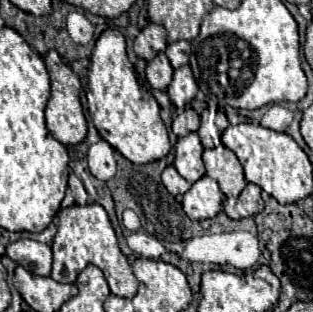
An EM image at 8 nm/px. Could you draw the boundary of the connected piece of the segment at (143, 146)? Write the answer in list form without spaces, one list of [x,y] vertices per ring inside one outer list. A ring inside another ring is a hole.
[[[106,29],[98,37],[90,57],[86,93],[88,113],[100,137],[106,139],[126,159],[138,165],[166,157],[172,147],[168,131],[160,119],[160,105],[149,91],[141,90],[134,73],[134,65],[126,57],[124,35],[118,29]]]

